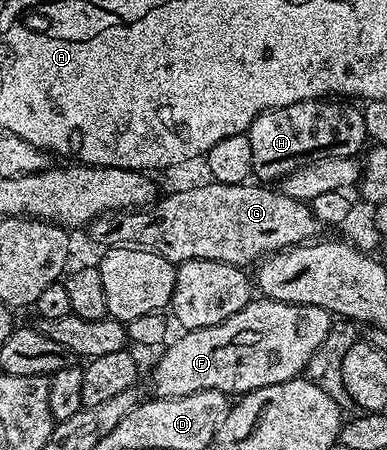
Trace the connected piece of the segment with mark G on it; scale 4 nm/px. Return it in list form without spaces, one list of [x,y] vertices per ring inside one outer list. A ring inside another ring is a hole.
[[[251,181],[237,185],[206,182],[200,187],[175,191],[164,199],[163,196],[156,198],[154,203],[145,207],[101,213],[92,223],[87,224],[86,234],[91,234],[92,241],[100,243],[100,248],[103,249],[136,247],[138,251],[157,253],[176,265],[194,259],[208,259],[244,269],[250,268],[250,263],[258,264],[274,252],[298,247],[301,243],[314,240],[320,234],[318,231],[321,231],[321,225],[311,212],[310,206],[293,197],[285,197],[285,193],[281,193],[274,186],[256,185]]]

